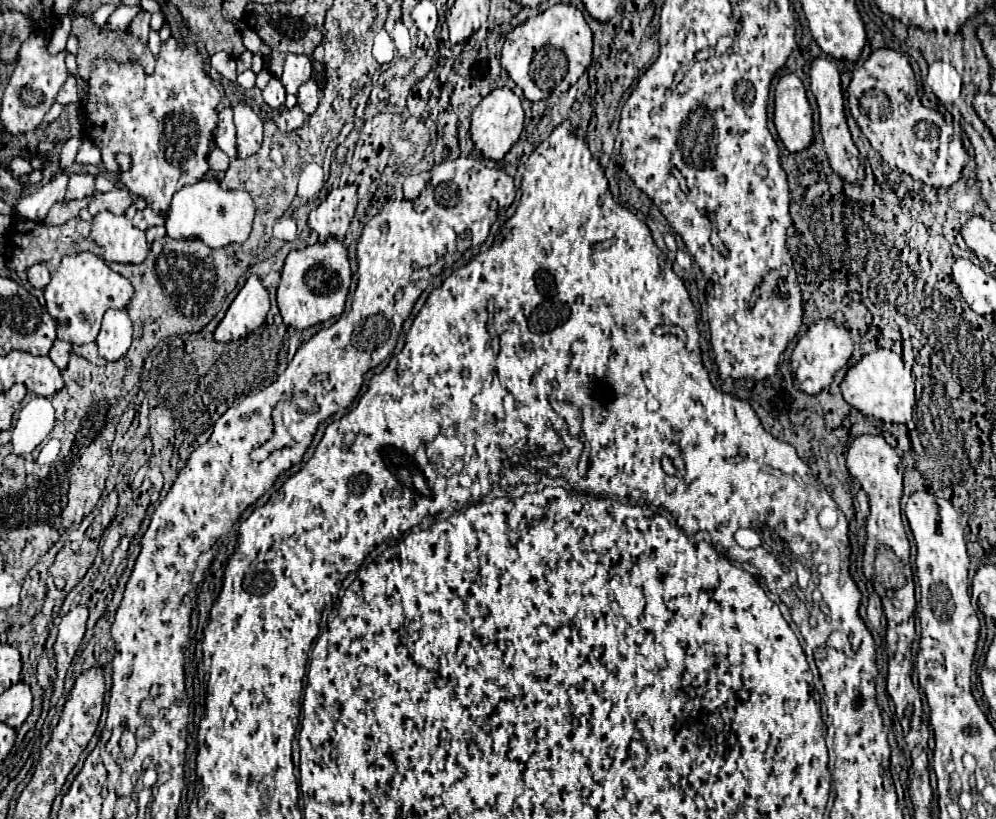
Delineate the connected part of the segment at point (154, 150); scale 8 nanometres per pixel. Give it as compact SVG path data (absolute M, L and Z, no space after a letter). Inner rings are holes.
M172 34L166 42L162 42L152 74L146 74L142 62L134 58L130 58L128 62L118 62L112 56L96 58L88 78L86 94L88 98L82 106L84 136L100 148L104 168L110 174L116 174L122 186L134 196L142 198L148 208L152 208L160 216L168 216L172 194L178 192L182 186L196 184L208 176L208 156L216 148L214 128L218 124L222 94L208 76L198 46L194 42L184 42L182 38L176 38ZM118 154L128 154L132 158L128 170L120 170L116 162Z

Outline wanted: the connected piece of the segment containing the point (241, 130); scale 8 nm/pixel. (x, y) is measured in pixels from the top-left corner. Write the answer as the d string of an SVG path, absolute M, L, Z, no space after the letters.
M246 102L234 104L232 110L234 110L234 124L238 130L236 134L238 158L246 158L254 154L262 144L262 120Z

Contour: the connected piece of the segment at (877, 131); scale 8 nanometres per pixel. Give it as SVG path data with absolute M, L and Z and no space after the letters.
M884 48L874 50L862 66L852 72L848 106L862 134L892 168L934 188L952 186L962 176L962 168L968 160L963 143L957 135L952 135L952 126L946 124L940 112L922 106L916 92L914 72L906 56Z

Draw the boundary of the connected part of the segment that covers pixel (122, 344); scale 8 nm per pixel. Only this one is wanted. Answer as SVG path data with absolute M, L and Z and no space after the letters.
M110 308L104 314L102 330L96 338L96 344L102 358L106 360L124 358L124 354L132 344L132 320L124 308L122 310Z

